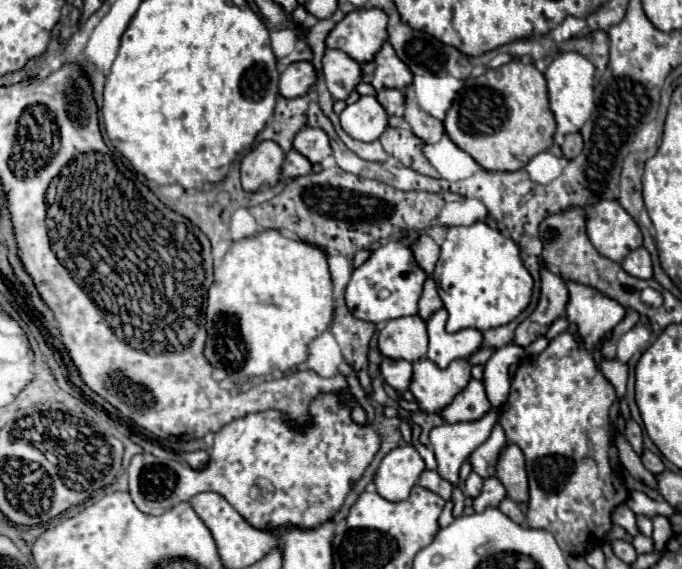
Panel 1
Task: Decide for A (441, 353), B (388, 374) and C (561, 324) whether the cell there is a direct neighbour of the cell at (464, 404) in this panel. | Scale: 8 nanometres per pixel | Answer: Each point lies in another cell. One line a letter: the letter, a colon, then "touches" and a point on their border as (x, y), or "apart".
A: apart
B: apart
C: apart

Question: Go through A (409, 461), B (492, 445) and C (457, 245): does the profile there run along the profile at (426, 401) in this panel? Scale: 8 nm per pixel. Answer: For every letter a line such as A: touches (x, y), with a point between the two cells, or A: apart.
A: apart
B: apart
C: apart

